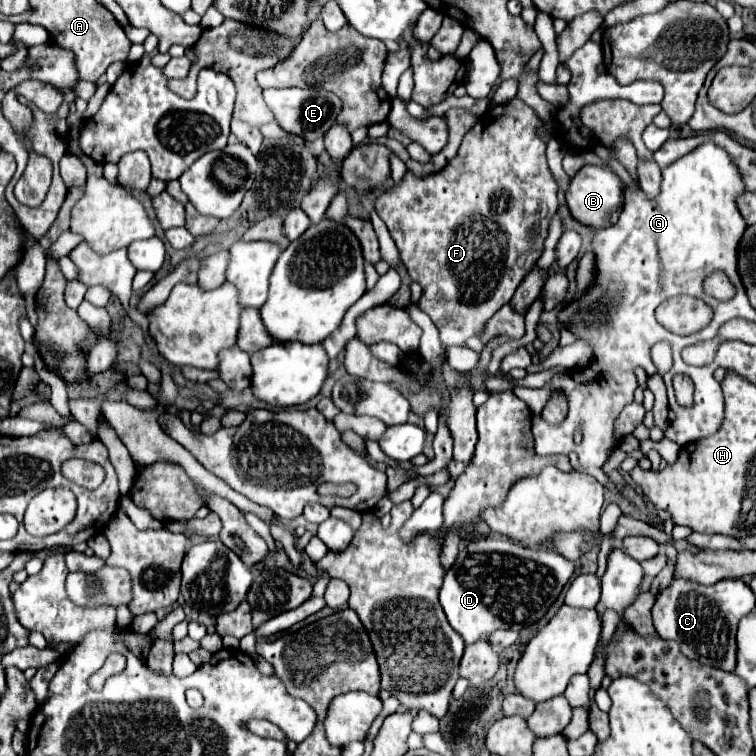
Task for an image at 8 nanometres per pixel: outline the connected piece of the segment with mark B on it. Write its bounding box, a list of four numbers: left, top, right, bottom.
[567,165,623,229]

